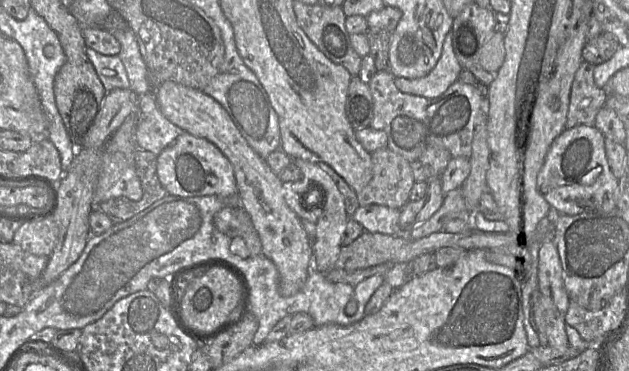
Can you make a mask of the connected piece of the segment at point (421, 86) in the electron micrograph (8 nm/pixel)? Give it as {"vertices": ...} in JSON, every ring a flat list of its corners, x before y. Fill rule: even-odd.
{"vertices":[[450,31,445,37,437,64,428,75,418,79,395,78,398,90,431,99,441,96,449,86,456,82,462,67,453,51,452,38]]}

